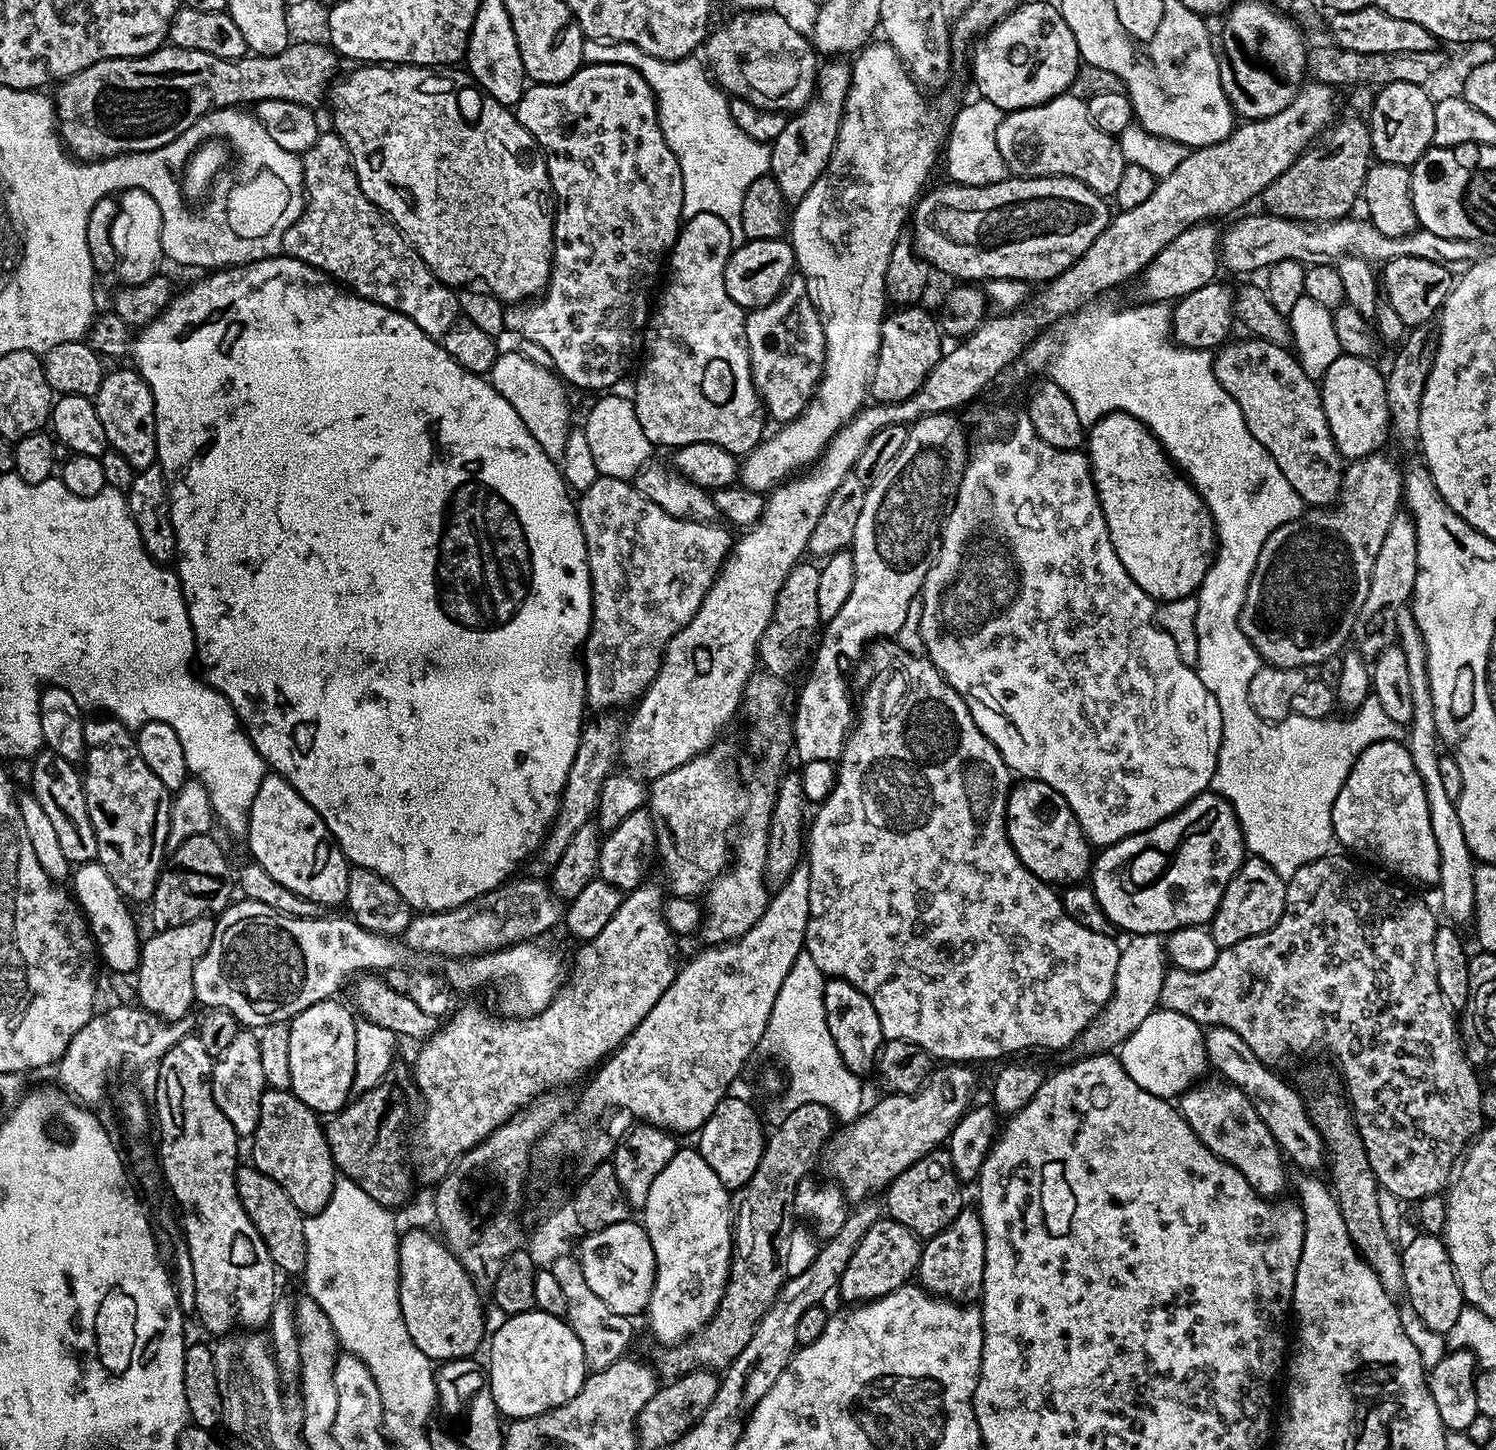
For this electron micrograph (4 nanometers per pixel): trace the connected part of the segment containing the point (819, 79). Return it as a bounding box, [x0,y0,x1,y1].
[770,58,852,205]

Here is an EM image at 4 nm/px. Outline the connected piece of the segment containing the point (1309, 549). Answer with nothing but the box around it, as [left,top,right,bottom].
[1239,454,1404,669]

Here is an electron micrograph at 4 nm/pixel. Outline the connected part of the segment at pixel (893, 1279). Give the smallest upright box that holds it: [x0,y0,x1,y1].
[838,1218,921,1306]

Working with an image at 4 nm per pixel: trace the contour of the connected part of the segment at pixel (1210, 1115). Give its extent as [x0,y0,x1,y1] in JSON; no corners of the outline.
[1178,1082,1284,1198]

